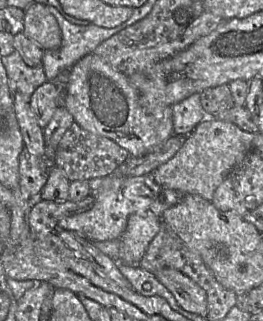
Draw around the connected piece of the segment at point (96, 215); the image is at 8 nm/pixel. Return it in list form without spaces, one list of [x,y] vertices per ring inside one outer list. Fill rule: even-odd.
[[[151,173],[131,177],[110,174],[103,177],[100,186],[91,193],[95,197],[93,206],[89,210],[61,218],[57,228],[75,231],[92,242],[120,238],[127,227],[129,216],[137,212],[152,211],[161,222],[164,211],[179,203],[183,196],[178,191],[160,186]],[[142,185],[150,188],[151,195],[139,195]]]

